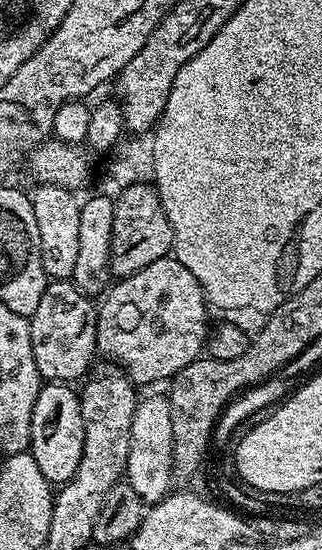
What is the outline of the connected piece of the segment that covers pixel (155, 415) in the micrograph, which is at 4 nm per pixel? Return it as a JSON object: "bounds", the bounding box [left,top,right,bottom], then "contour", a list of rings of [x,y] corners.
{"bounds":[125,396,174,506],"contour":[[[143,396],[136,407],[136,415],[132,415],[132,435],[128,447],[128,463],[125,480],[140,495],[147,506],[153,506],[164,500],[172,492],[174,479],[174,456],[172,455],[172,411],[170,402],[165,396]]]}

